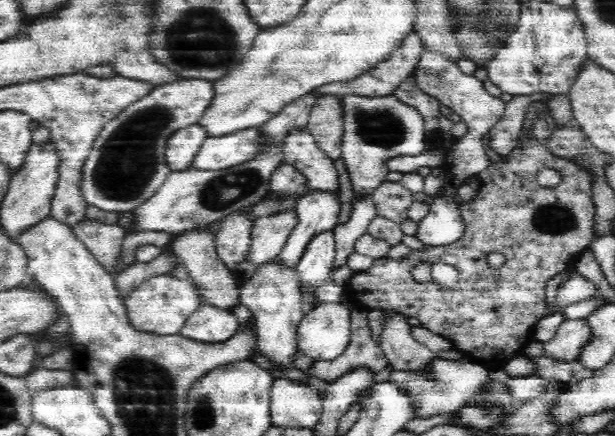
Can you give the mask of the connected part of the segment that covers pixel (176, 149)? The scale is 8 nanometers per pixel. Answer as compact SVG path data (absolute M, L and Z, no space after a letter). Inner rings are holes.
M197 123L177 129L166 141L167 168L179 172L192 167L206 139L205 130Z

